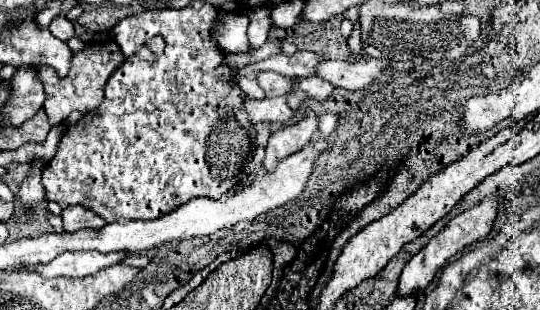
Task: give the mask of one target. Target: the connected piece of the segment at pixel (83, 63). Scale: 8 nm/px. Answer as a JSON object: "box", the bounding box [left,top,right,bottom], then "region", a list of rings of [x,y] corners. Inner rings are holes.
{"box":[36,39,124,125],"region":[[[108,39],[108,41],[92,41],[86,45],[86,49],[78,51],[72,55],[72,67],[70,73],[60,79],[56,75],[56,71],[52,71],[52,67],[36,67],[38,79],[44,85],[46,91],[46,101],[44,101],[44,111],[50,119],[52,125],[60,125],[68,119],[70,111],[78,109],[78,111],[92,111],[100,105],[100,101],[104,99],[104,87],[108,83],[108,77],[112,75],[112,71],[116,71],[116,67],[120,67],[120,63],[124,63],[124,53],[120,51],[120,47]]]}

